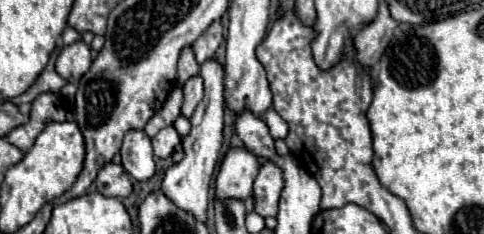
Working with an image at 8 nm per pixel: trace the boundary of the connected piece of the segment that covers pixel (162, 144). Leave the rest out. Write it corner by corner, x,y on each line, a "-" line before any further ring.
174,126
162,128
162,130
152,138
152,148
154,148
154,154
156,154
158,158
168,158
178,144
180,144
180,136
178,136
178,132
176,132

